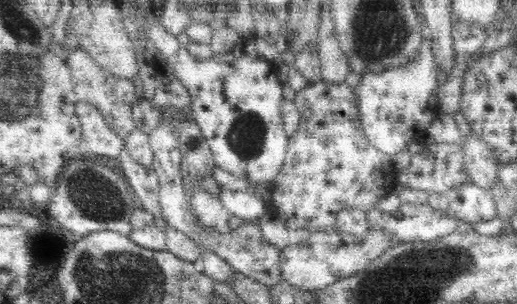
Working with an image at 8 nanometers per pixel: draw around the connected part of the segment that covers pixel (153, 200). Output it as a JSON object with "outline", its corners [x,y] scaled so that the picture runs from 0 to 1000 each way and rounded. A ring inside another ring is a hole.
{"outline":[[[244,487],[232,497],[232,549],[240,563],[240,576],[248,592],[248,605],[257,622],[257,632],[267,648],[273,678],[298,714],[309,714],[311,684],[308,674],[308,595],[302,589],[302,572],[296,556],[279,556],[267,539]]]}

